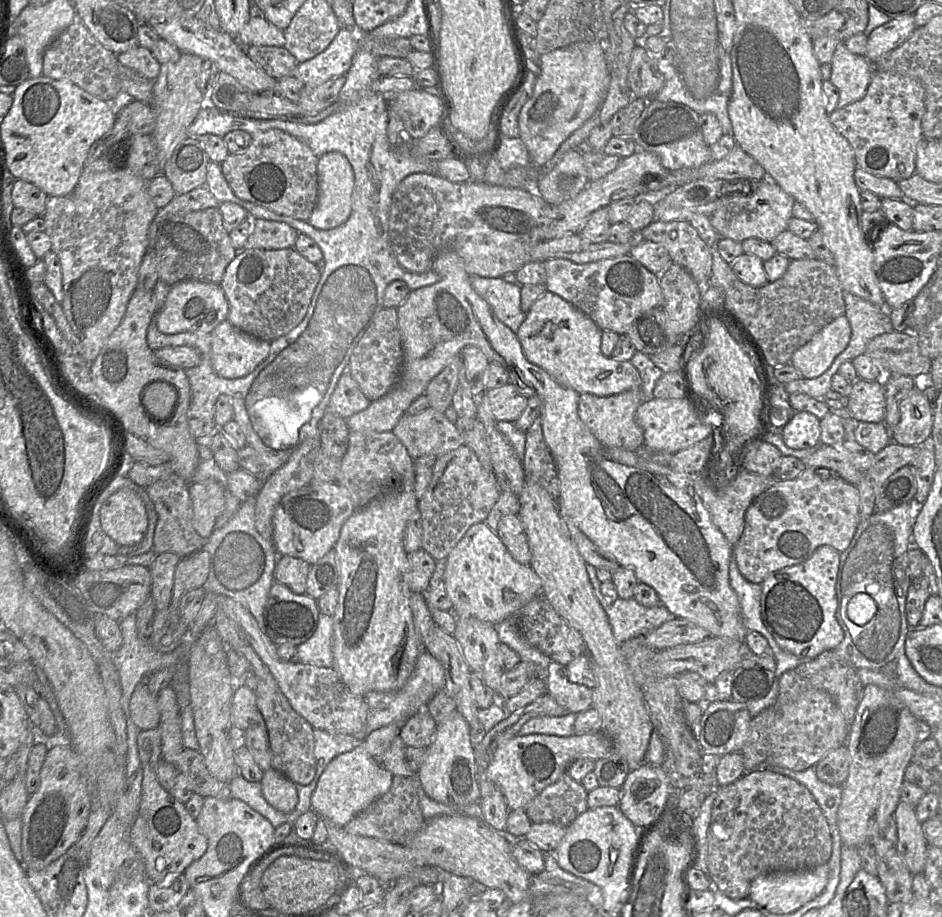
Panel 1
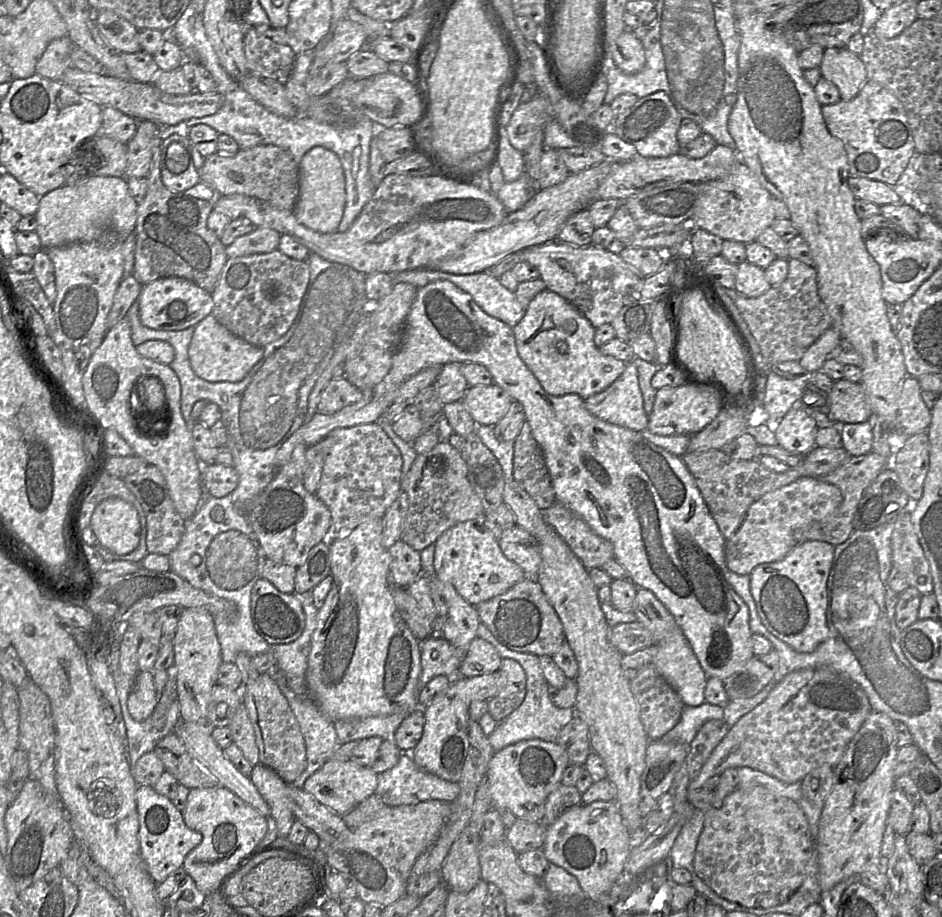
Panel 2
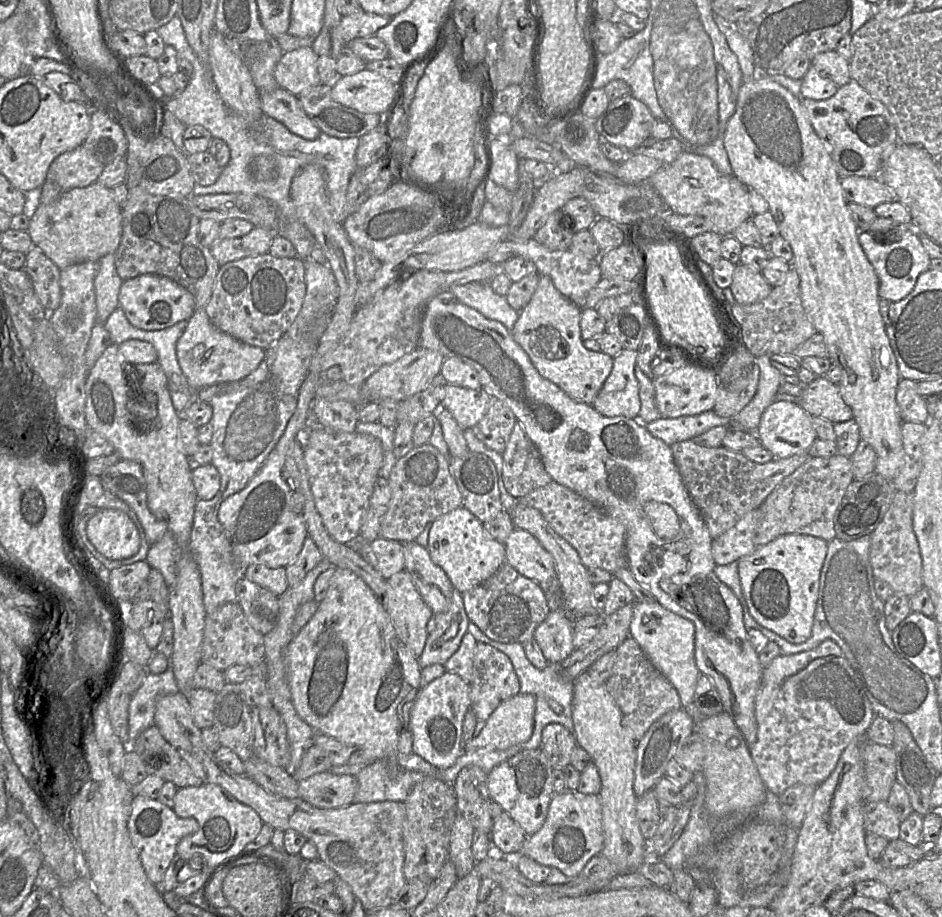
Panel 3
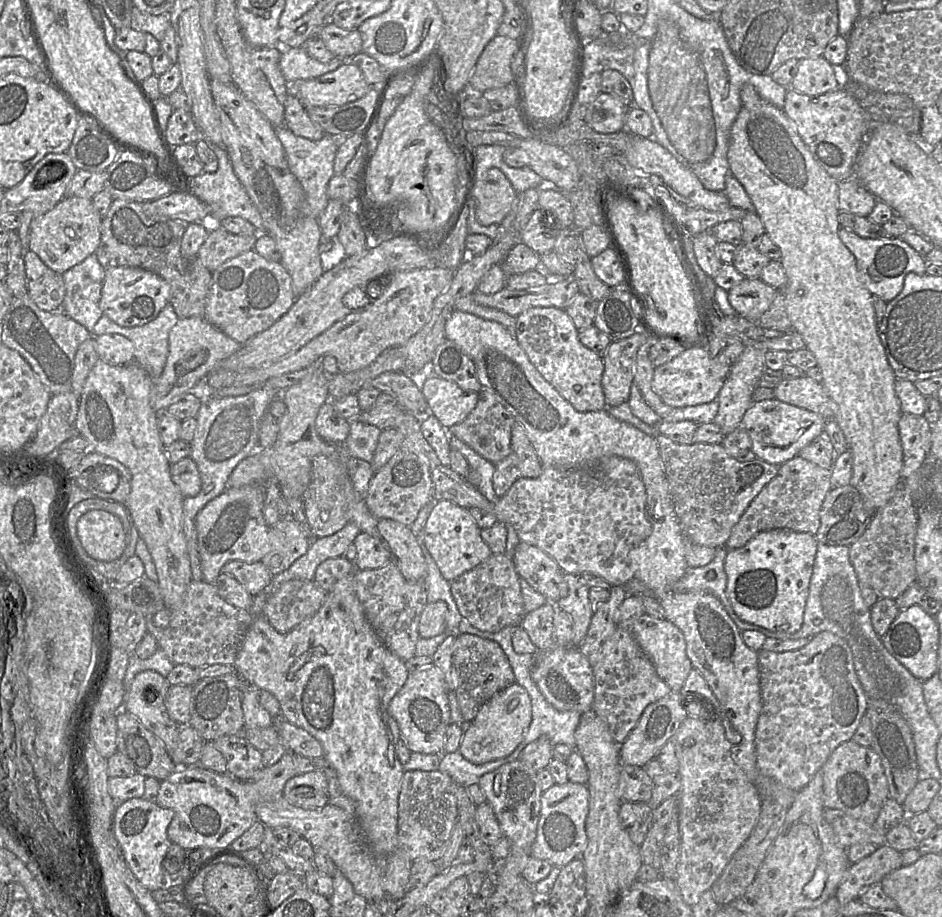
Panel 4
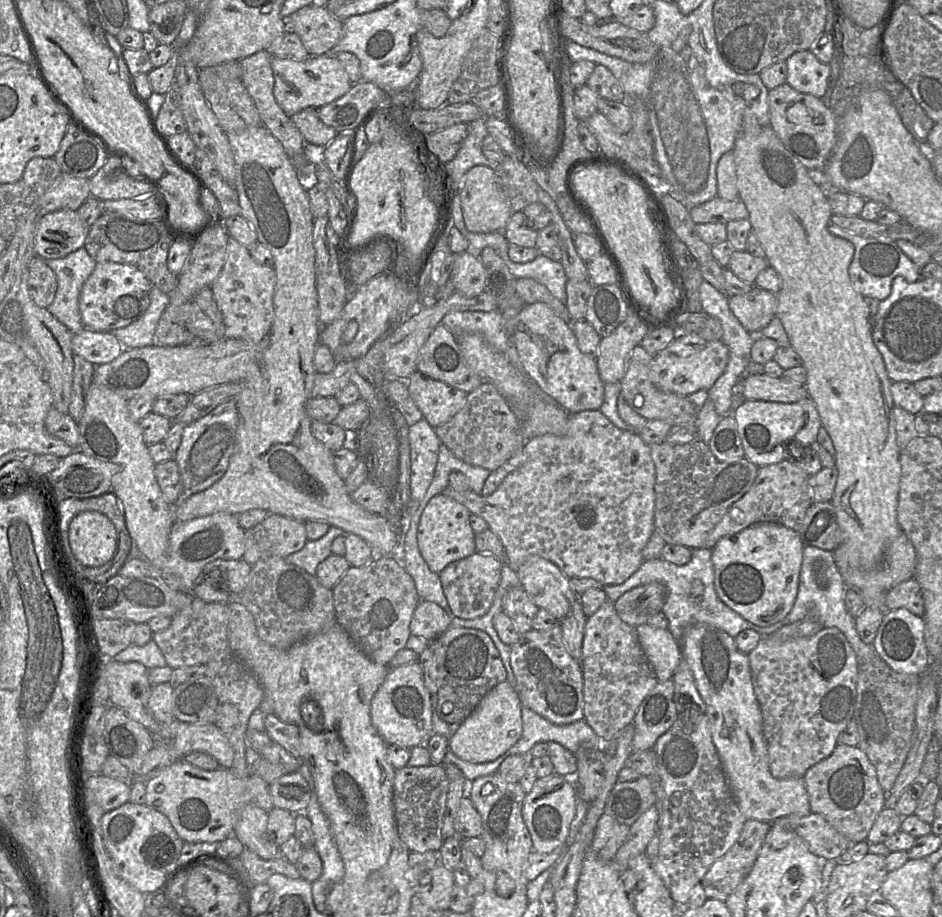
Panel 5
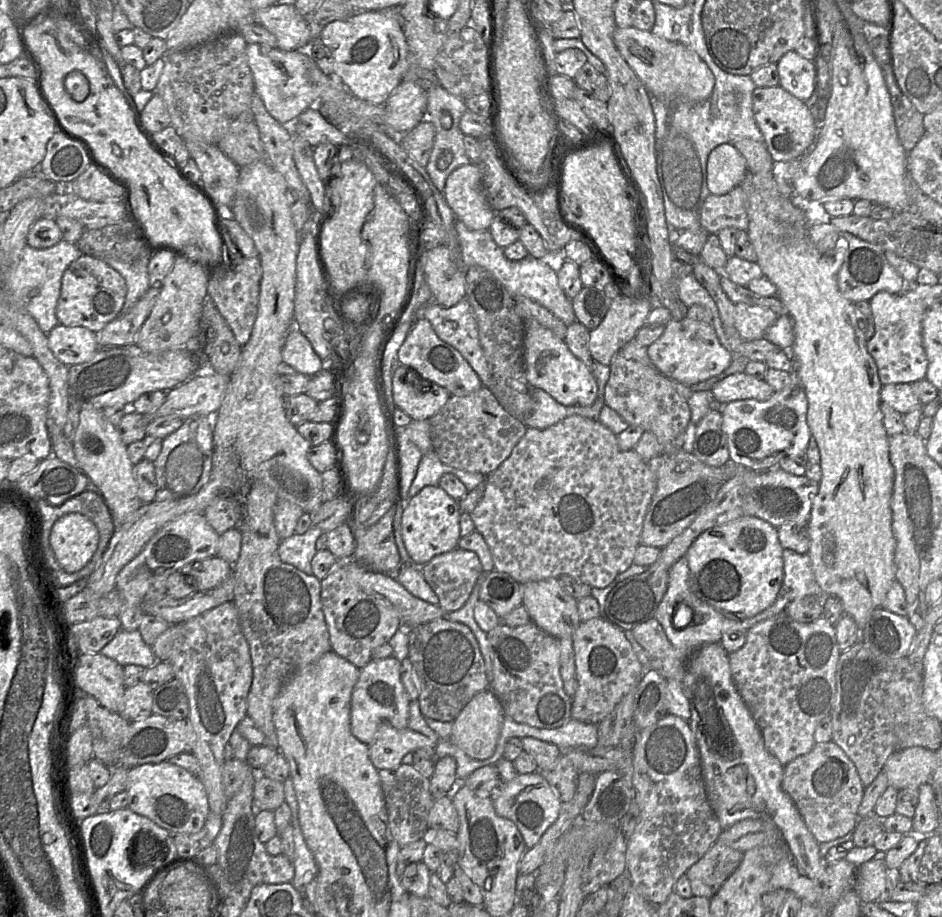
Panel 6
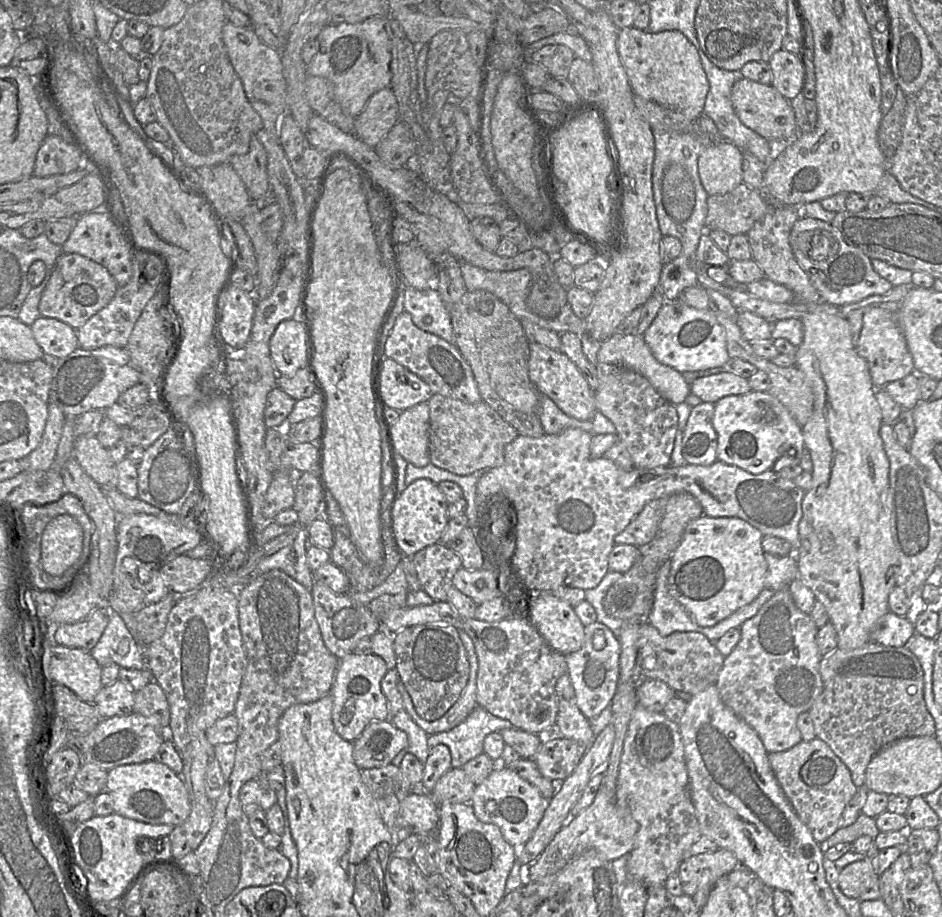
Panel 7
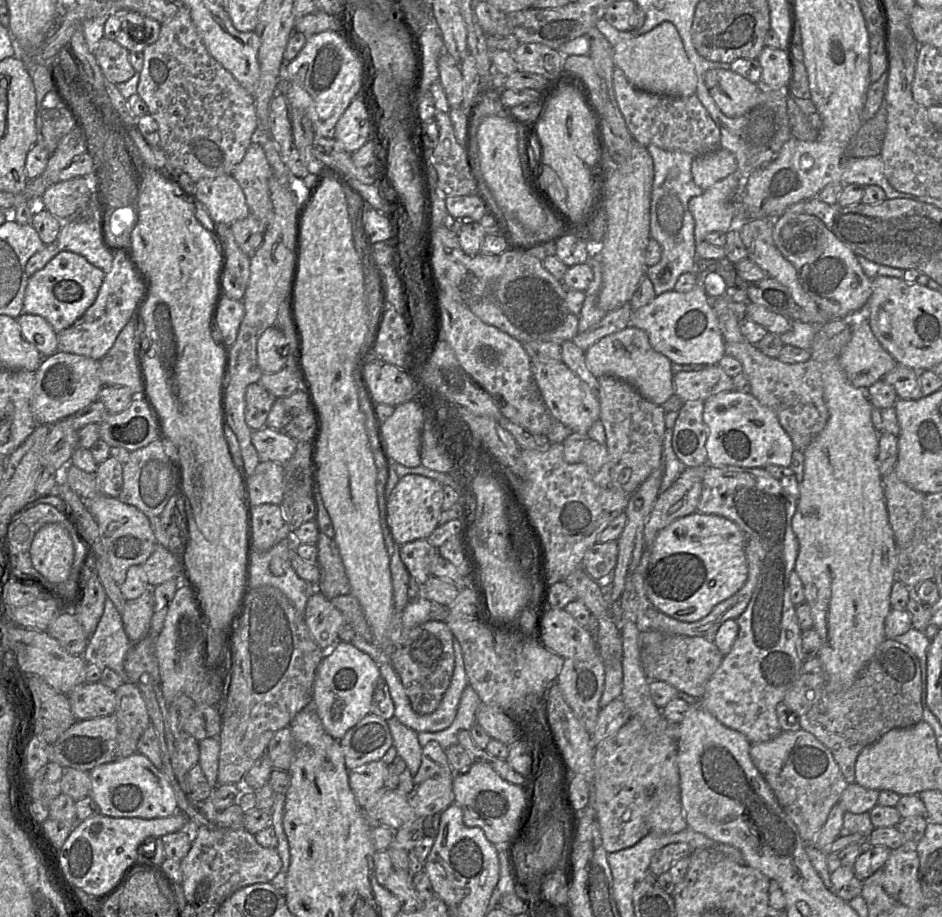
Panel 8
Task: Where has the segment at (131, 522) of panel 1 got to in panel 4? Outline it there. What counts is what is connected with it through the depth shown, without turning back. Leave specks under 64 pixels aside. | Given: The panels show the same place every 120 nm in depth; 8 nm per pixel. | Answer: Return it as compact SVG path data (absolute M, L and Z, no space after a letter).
M90 510L77 522L77 535L84 551L93 559L111 562L125 549L125 531L120 519L104 510Z

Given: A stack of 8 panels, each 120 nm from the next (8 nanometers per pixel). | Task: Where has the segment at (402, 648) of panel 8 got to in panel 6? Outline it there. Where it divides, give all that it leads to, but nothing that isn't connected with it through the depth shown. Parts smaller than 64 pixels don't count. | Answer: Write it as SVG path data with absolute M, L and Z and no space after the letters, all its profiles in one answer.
M444 617L421 623L408 630L408 656L420 680L419 707L424 717L440 722L454 722L467 703L479 692L489 689L484 658L478 641L464 624Z

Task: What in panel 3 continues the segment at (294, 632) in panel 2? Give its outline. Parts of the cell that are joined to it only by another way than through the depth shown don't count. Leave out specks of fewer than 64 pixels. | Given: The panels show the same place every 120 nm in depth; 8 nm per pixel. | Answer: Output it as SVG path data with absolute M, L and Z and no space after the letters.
M246 578L237 582L236 595L250 625L263 636L268 634L278 620L278 596Z

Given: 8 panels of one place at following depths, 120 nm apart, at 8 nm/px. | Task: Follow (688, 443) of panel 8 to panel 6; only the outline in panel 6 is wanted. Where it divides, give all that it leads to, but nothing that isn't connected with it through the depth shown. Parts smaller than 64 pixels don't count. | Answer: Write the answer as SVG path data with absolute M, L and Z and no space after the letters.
M711 409L696 425L692 451L708 466L718 467L730 460L727 438L722 431L722 414Z

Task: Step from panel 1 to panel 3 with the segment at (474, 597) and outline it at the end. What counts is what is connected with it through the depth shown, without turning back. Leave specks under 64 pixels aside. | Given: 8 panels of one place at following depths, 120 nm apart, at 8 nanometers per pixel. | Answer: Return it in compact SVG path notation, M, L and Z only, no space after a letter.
M464 507L443 514L431 523L426 549L460 593L489 578L506 561L505 545L492 538L483 523Z

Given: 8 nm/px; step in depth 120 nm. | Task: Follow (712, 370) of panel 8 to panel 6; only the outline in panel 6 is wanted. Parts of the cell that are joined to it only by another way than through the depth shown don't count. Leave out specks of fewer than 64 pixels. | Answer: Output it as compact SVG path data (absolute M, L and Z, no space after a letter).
M745 372L727 376L711 389L714 400L722 404L743 399L765 401L774 391L764 379L759 380Z

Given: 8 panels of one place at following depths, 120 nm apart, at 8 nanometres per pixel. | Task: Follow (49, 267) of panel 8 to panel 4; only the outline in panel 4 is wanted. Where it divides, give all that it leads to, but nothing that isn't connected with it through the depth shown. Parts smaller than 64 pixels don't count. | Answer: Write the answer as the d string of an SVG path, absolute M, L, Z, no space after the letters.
M120 266L106 269L100 308L103 315L119 326L142 326L154 320L168 303L170 303L170 285L161 276L136 267Z

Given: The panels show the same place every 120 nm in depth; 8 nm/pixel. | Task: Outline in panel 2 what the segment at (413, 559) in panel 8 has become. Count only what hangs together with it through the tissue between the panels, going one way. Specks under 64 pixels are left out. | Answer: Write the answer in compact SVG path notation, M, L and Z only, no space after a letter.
M524 578L505 593L475 606L480 622L502 645L536 656L550 656L565 642L562 623L534 578Z

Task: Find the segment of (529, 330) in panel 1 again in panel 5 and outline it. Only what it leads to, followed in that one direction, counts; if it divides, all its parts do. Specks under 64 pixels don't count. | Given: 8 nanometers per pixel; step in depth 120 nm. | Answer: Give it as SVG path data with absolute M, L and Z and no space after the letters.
M524 305L508 325L518 353L522 371L542 392L554 399L569 414L598 410L604 401L604 382L598 373L596 359L582 353L570 326L548 305Z

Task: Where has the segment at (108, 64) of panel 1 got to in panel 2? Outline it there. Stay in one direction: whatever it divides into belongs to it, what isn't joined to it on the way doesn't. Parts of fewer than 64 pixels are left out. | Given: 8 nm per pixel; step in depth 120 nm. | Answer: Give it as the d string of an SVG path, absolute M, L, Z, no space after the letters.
M68 36L53 40L38 60L35 74L61 81L66 70L78 69L72 59L75 49L80 49Z

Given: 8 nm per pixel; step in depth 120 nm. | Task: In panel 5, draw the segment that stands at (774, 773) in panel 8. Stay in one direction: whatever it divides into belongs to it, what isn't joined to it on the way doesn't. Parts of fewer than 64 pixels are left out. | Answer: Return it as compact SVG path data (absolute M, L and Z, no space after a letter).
M837 745L830 756L810 767L802 777L810 812L821 815L832 827L854 843L865 841L877 816L886 806L886 792L880 786L876 769L858 747Z

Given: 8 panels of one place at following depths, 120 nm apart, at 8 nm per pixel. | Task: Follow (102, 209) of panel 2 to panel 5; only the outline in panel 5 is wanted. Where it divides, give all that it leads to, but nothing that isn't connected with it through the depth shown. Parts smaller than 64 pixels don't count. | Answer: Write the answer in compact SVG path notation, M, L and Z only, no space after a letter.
M62 209L46 214L35 228L35 255L44 260L59 259L83 248L89 227L74 210Z

